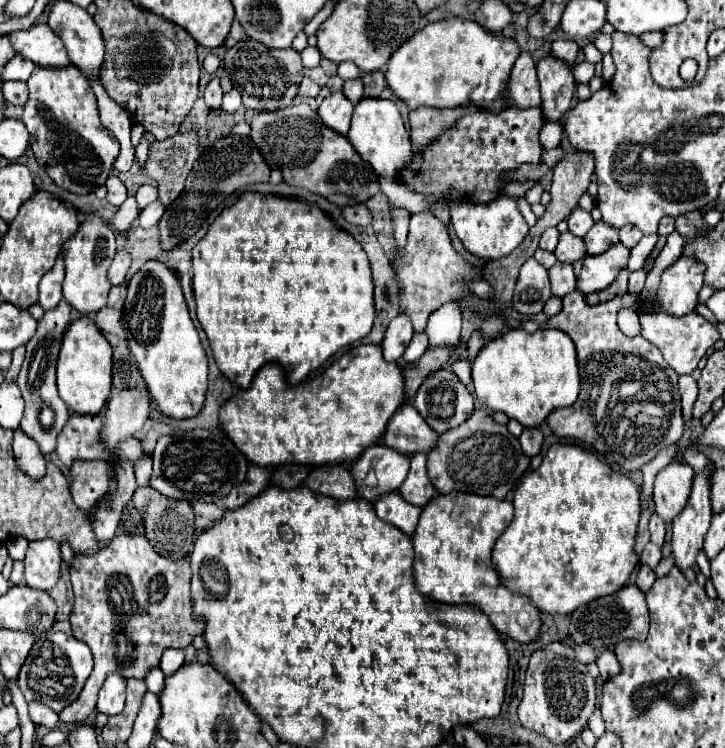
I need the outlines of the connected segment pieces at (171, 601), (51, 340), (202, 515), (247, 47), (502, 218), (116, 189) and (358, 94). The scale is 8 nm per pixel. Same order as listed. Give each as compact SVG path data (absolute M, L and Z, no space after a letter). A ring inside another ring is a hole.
M119 535L95 555L77 555L77 563L71 569L75 591L71 627L73 635L89 645L95 667L77 701L59 713L61 721L83 723L95 711L99 687L109 673L145 677L147 669L159 665L163 649L185 649L195 635L203 633L203 623L191 619L189 581L187 559L163 559L139 535Z
M61 299L61 303L55 309L51 309L49 313L45 313L43 319L39 321L37 333L27 343L27 357L21 367L19 379L17 379L17 385L19 385L23 401L25 401L25 415L21 421L21 429L39 443L39 449L43 455L49 455L55 449L57 433L63 429L63 425L67 423L67 417L69 417L69 409L67 409L65 401L57 395L57 389L55 389L55 361L57 361L57 353L59 353L59 339L63 335L63 329L67 329L67 323L71 323L71 305L65 299ZM43 405L51 407L55 413L55 421L49 429L45 429L39 423L39 411Z
M193 503L193 513L195 513L195 525L199 531L203 531L207 525L211 525L215 519L219 519L225 509L217 507L215 503Z
M245 39L227 49L223 59L223 69L229 73L233 87L241 93L245 109L283 109L297 95L297 87L303 79L301 57L295 49L267 49L265 45Z
M499 195L497 199L493 199L489 203L457 201L449 207L451 207L451 219L453 219L457 237L461 239L465 249L469 249L473 255L477 255L485 261L505 257L527 237L529 227L525 223L525 219L521 217L521 213L517 211L515 201L507 195Z
M111 175L111 177L107 179L105 187L107 187L107 201L109 201L111 205L121 205L121 203L127 199L127 187L119 181L119 177Z
M347 79L343 85L343 93L347 99L357 103L363 97L363 81L361 79Z

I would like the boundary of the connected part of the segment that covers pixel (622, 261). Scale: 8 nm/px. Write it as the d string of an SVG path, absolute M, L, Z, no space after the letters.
M617 243L599 255L587 255L583 259L583 269L577 279L577 289L583 291L585 295L605 289L607 285L613 283L619 271L627 267L629 255L631 249L625 247L623 243Z

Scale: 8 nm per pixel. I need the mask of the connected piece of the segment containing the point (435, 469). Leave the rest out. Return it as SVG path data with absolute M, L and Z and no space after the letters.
M475 409L463 425L439 435L435 447L427 453L427 471L437 493L463 491L505 499L527 469L529 457L521 451L519 439L505 425L495 423L485 409Z

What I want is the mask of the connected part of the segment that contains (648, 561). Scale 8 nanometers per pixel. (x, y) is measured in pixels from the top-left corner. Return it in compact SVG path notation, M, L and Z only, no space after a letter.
M649 543L649 545L645 547L645 551L643 551L643 555L641 555L641 563L645 563L645 565L649 565L651 569L655 569L659 561L661 561L661 547L657 547L657 545L653 545L653 543Z

